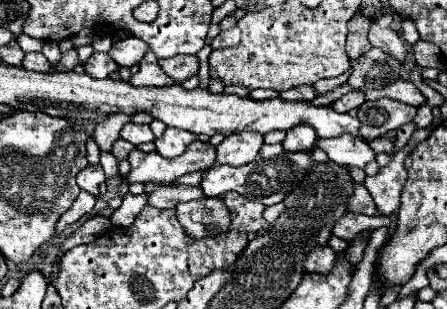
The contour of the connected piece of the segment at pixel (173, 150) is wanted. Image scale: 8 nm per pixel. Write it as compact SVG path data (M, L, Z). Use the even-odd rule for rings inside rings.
M169 127L169 129L165 129L165 133L161 137L155 139L155 151L161 157L177 157L187 149L187 145L191 141L195 141L193 133Z

